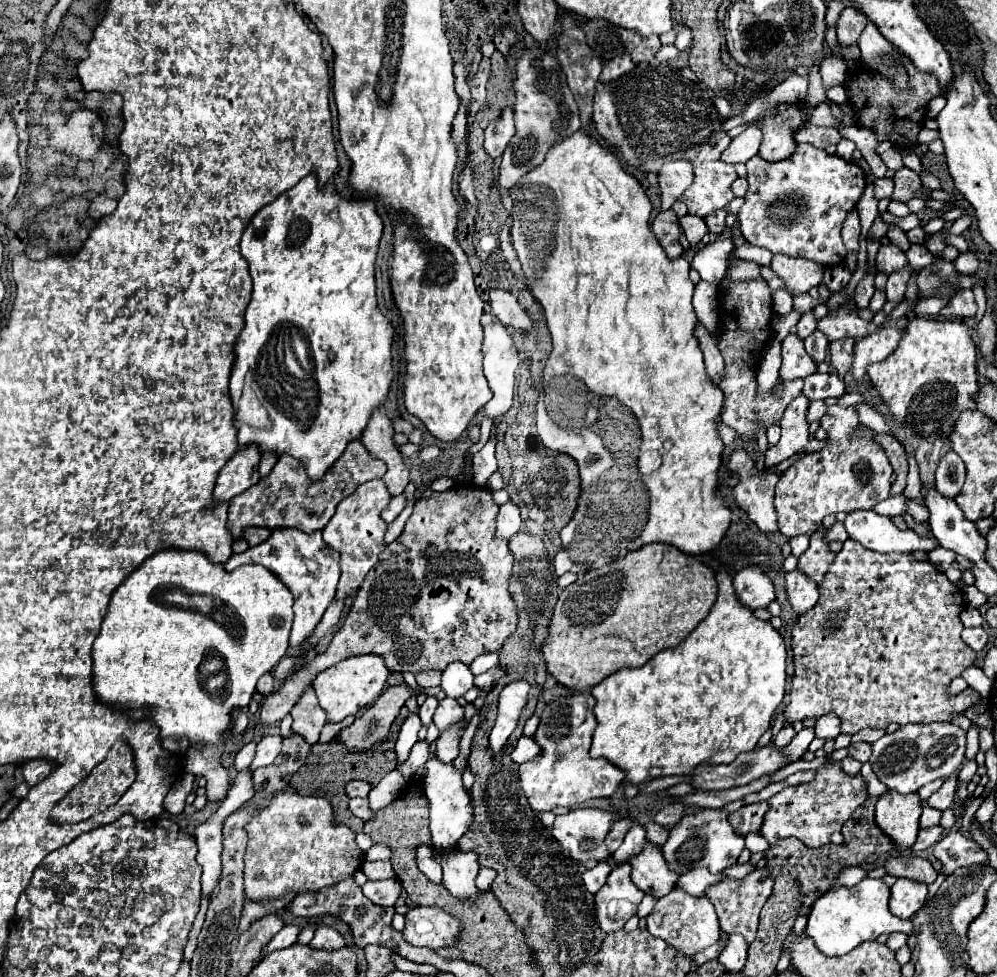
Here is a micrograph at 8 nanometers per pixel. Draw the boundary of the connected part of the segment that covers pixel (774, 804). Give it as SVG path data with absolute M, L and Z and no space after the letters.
M827 759L823 767L815 771L815 779L803 785L785 787L773 799L769 799L771 809L767 811L759 833L773 845L773 837L787 839L795 837L805 847L823 847L829 843L833 831L841 831L843 823L853 815L857 807L867 799L867 781L861 773L847 775L837 761Z

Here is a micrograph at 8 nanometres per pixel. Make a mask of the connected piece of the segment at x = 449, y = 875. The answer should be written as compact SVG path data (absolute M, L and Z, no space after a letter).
M453 849L443 857L441 867L443 867L443 885L451 891L453 897L459 899L477 897L479 889L475 887L475 877L479 871L479 863L475 851Z

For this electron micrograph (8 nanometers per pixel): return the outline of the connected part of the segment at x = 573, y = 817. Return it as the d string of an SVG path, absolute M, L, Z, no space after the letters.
M575 809L555 819L553 837L575 861L607 861L611 851L605 845L605 837L611 825L613 815L603 809Z

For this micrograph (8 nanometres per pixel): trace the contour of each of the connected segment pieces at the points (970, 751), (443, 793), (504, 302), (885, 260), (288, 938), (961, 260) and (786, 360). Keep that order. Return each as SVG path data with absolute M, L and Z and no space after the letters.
M971 725L969 733L967 733L967 759L975 759L979 751L979 729L975 725Z
M433 757L425 763L425 771L421 775L423 791L429 801L429 829L431 829L431 837L433 837L433 847L439 853L453 849L473 823L471 795L463 787L461 775L463 775L461 769L455 769L453 763L441 763L437 757Z
M487 289L487 293L489 293L491 313L505 327L513 327L513 329L519 329L519 331L531 331L533 329L533 321L521 309L521 305L517 303L515 295L511 295L505 289Z
M881 245L879 251L877 251L877 257L875 257L875 267L877 271L883 271L883 273L893 273L893 271L899 271L907 265L907 257L905 253L895 247L895 245Z
M285 925L285 927L283 927L283 929L281 929L273 939L271 939L271 943L263 949L261 957L263 957L263 955L267 955L267 951L275 951L275 949L291 947L293 943L297 943L299 933L301 933L301 927L297 927L297 925Z
M967 251L967 253L961 253L955 261L955 271L957 273L977 273L977 269L979 269L979 259L971 253L971 251Z
M793 333L781 341L781 355L781 379L805 379L817 371L817 363L811 359L811 355L807 355L803 341Z

